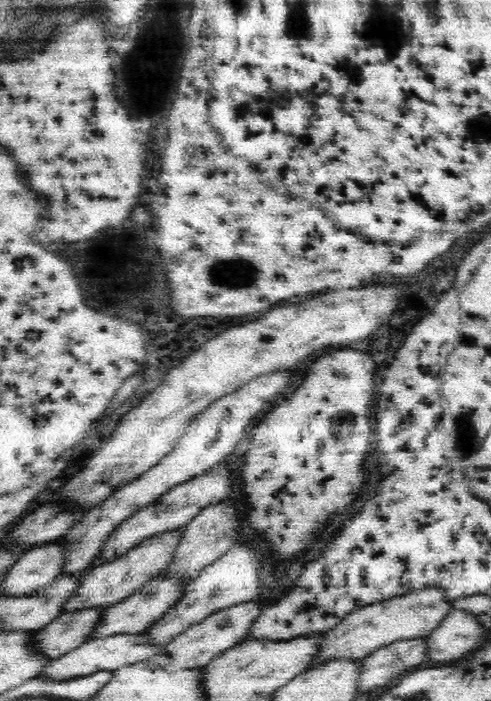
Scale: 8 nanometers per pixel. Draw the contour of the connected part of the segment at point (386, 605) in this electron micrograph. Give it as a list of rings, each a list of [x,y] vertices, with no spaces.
[[[424,587],[420,590],[408,593],[406,596],[398,596],[392,600],[378,601],[374,604],[357,608],[350,612],[334,628],[324,633],[323,644],[320,645],[320,652],[316,656],[316,661],[310,664],[310,667],[321,665],[328,660],[363,660],[376,649],[392,644],[402,639],[413,639],[418,637],[427,637],[432,634],[440,623],[452,611],[450,600],[446,599],[446,589],[442,587]]]

